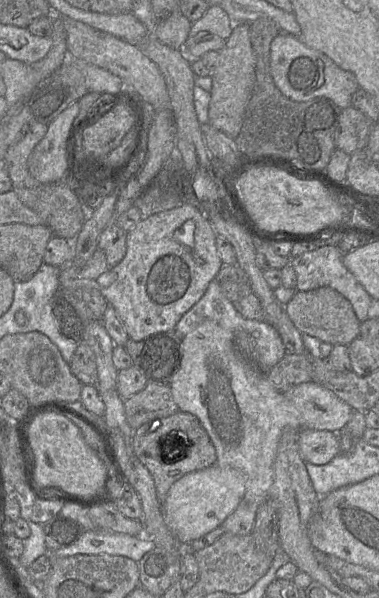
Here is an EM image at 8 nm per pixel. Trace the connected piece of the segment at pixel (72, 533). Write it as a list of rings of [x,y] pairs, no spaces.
[[[56,516],[43,525],[45,544],[49,551],[75,543],[87,530],[75,519]]]

